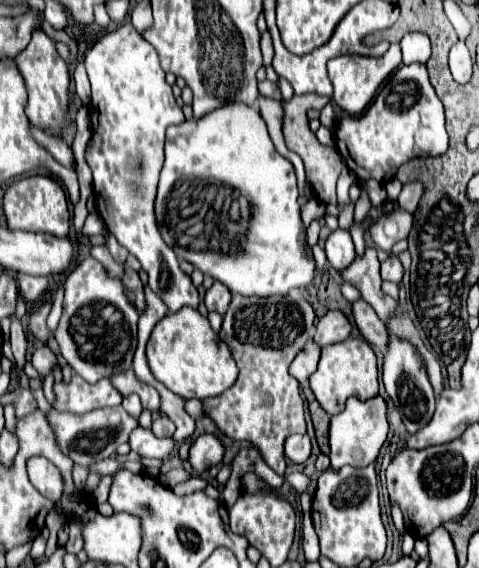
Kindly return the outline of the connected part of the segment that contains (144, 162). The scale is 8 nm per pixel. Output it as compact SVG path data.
M123 25L117 31L107 31L85 55L85 67L91 81L91 123L93 123L93 143L87 149L87 163L93 171L93 191L97 197L97 213L101 213L109 233L117 237L117 241L139 259L141 267L149 275L149 287L165 301L171 313L181 307L197 307L199 293L191 283L189 275L185 275L179 267L179 259L175 251L163 241L157 221L155 221L155 189L159 183L159 173L163 169L163 145L165 131L169 125L179 125L185 121L181 107L175 103L171 87L165 81L165 71L159 63L159 53L151 47L133 25Z

